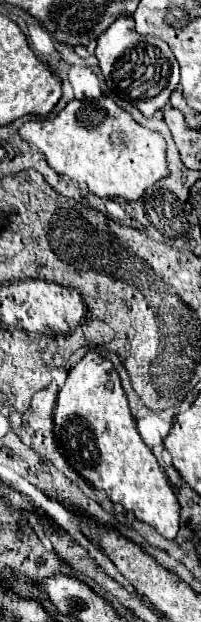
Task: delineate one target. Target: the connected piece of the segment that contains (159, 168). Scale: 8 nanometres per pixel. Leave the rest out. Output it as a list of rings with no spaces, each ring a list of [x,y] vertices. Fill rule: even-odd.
[[[112,98],[70,100],[54,118],[24,122],[18,134],[40,150],[50,168],[86,186],[98,198],[138,200],[146,188],[168,174],[166,142],[158,132],[142,128]]]

